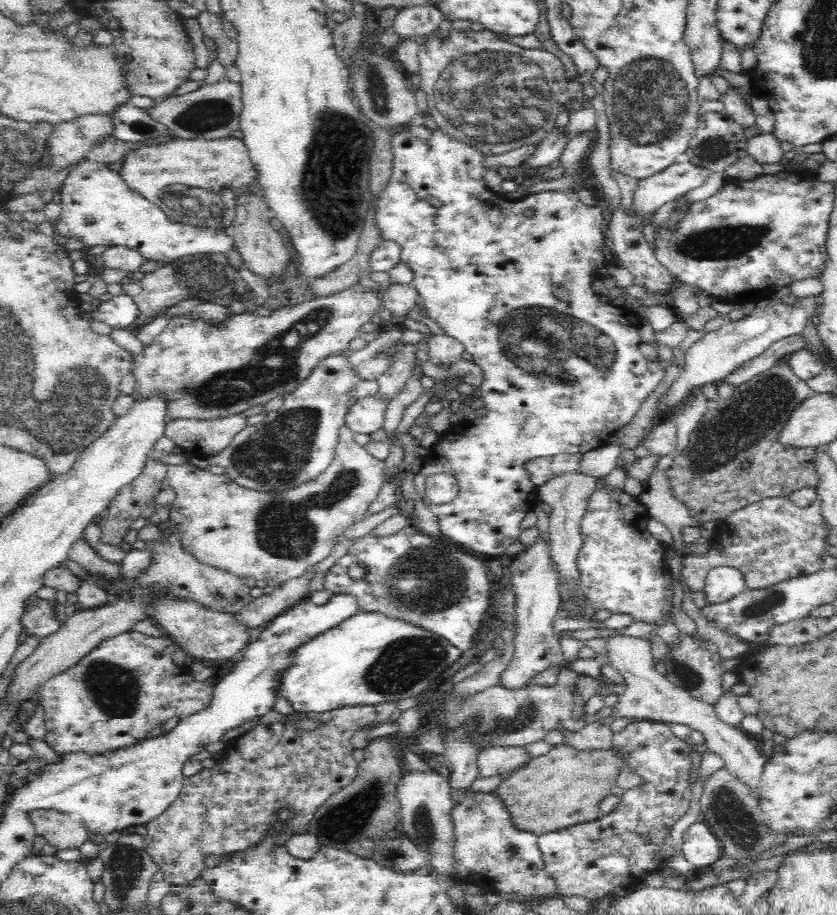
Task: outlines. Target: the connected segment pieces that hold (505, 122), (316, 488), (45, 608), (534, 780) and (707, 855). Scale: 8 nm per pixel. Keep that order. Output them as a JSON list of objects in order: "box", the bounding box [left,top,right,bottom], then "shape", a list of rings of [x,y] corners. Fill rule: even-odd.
[{"box":[417,29,570,157],"shape":[[[434,29],[429,36],[426,36],[424,44],[419,45],[417,57],[419,60],[419,75],[421,76],[421,90],[426,93],[428,108],[432,113],[432,118],[436,120],[438,128],[443,130],[445,134],[452,136],[452,138],[456,138],[459,142],[474,146],[483,156],[492,155],[495,157],[498,154],[508,152],[508,150],[520,148],[524,144],[538,144],[538,142],[548,139],[553,134],[554,122],[556,122],[559,112],[563,110],[570,100],[568,92],[570,81],[564,75],[564,65],[554,54],[543,51],[540,48],[522,49],[518,44],[508,42],[506,38],[502,38],[495,32],[486,29],[481,32],[475,32],[472,29],[451,29],[446,38],[442,38],[438,34],[438,30]]]},{"box":[164,425,385,589],"shape":[[[346,425],[342,426],[334,462],[316,480],[294,490],[284,490],[282,494],[248,490],[230,480],[226,474],[214,475],[190,463],[168,464],[164,484],[175,494],[175,499],[168,506],[169,518],[176,524],[186,549],[202,562],[220,567],[242,579],[252,577],[266,580],[268,586],[274,589],[304,576],[309,569],[332,554],[335,540],[349,526],[364,518],[366,509],[382,490],[385,462],[374,458],[364,446],[358,445],[353,434]]]},{"box":[20,600,60,638],"shape":[[[36,600],[28,602],[20,627],[22,634],[30,638],[47,638],[60,629],[58,620],[58,600]]]},{"box":[490,744,624,837],"shape":[[[562,744],[512,771],[490,793],[499,798],[516,830],[539,837],[548,831],[596,820],[601,815],[599,804],[611,794],[620,767],[624,762],[611,750],[574,750]]]},{"box":[683,819,723,872],"shape":[[[703,819],[697,820],[683,832],[683,855],[698,872],[709,869],[716,862],[723,849],[718,837]]]}]

